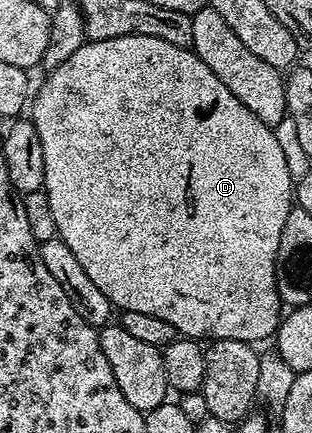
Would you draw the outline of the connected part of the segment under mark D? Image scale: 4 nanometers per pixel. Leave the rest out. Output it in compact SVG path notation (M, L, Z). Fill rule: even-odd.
M123 35L102 41L86 40L85 44L79 47L79 51L75 51L75 55L67 59L67 63L52 70L46 77L49 78L42 83L38 93L36 90L31 101L31 113L33 109L31 120L35 131L39 131L39 143L43 143L43 175L45 176L43 191L51 203L51 215L55 215L57 236L63 243L67 243L67 247L71 247L75 259L79 259L79 264L83 266L83 271L87 271L87 276L95 283L95 287L99 287L99 291L103 291L103 295L107 295L107 299L118 310L143 311L143 315L156 315L158 319L167 319L167 323L171 323L171 327L175 327L182 337L214 341L239 339L250 343L258 343L257 341L263 340L264 337L272 338L279 324L277 312L283 309L281 296L277 293L279 235L283 235L283 223L287 223L287 215L295 205L295 182L287 171L287 159L283 159L283 150L279 148L276 132L259 119L255 119L255 115L251 115L251 111L247 111L247 107L243 107L243 103L239 103L239 99L235 99L235 95L231 95L231 91L227 91L223 83L219 83L219 78L211 71L211 67L207 67L207 63L203 63L203 59L199 59L192 48L175 47L175 43L163 43L163 39L155 39L151 35Z

